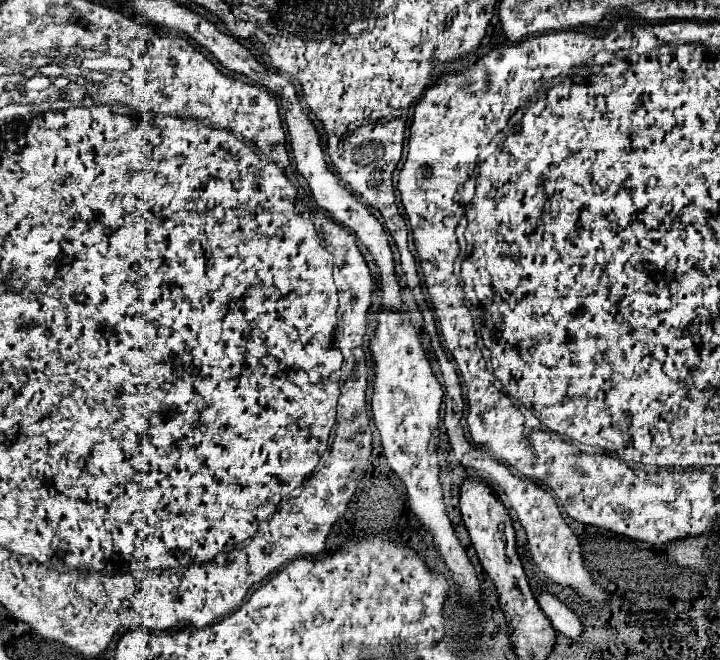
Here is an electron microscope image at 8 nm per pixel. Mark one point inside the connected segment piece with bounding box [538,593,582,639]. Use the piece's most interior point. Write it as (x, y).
(563, 619)

